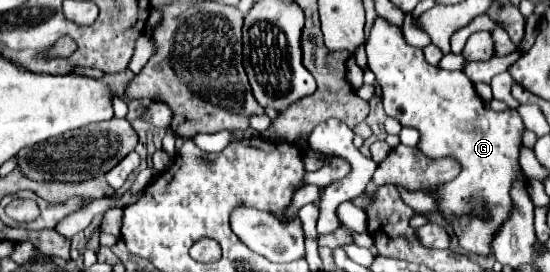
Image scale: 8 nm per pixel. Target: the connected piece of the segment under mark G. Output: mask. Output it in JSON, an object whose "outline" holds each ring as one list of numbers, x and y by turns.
{"outline":[[380,16,374,20,374,26,366,40,366,54,368,54,368,68,376,74,376,80,382,88,382,104,386,114,396,118,402,126,410,126,420,132,418,150,428,158,452,156,458,158,458,162,462,162,462,172,452,182,444,184,438,192,430,192,430,196,436,200,442,216,448,222,452,222,458,244,468,254,488,256,492,252,492,240,496,232,510,218,512,212,510,190,522,172,518,156,522,148,522,134,526,128,522,124,520,114,516,110,504,110,504,112,488,110,484,100,476,94,474,84,468,80,468,76,462,70,448,72,430,66,424,60,422,48,410,46,402,36,402,28,386,22]]}

